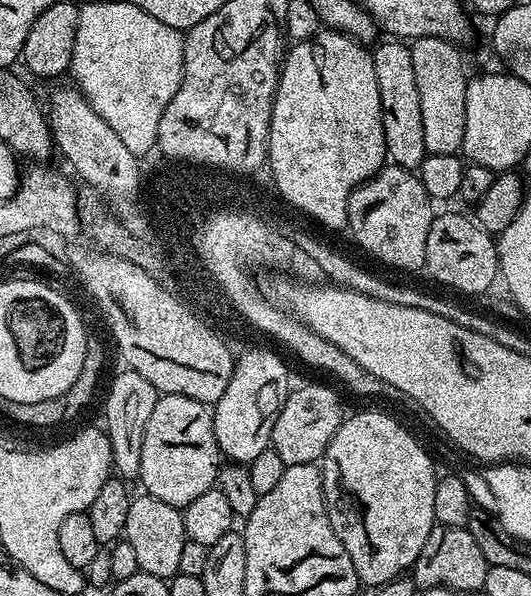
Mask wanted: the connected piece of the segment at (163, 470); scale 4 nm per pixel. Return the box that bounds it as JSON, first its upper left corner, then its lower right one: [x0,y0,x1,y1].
[138,395,220,509]

